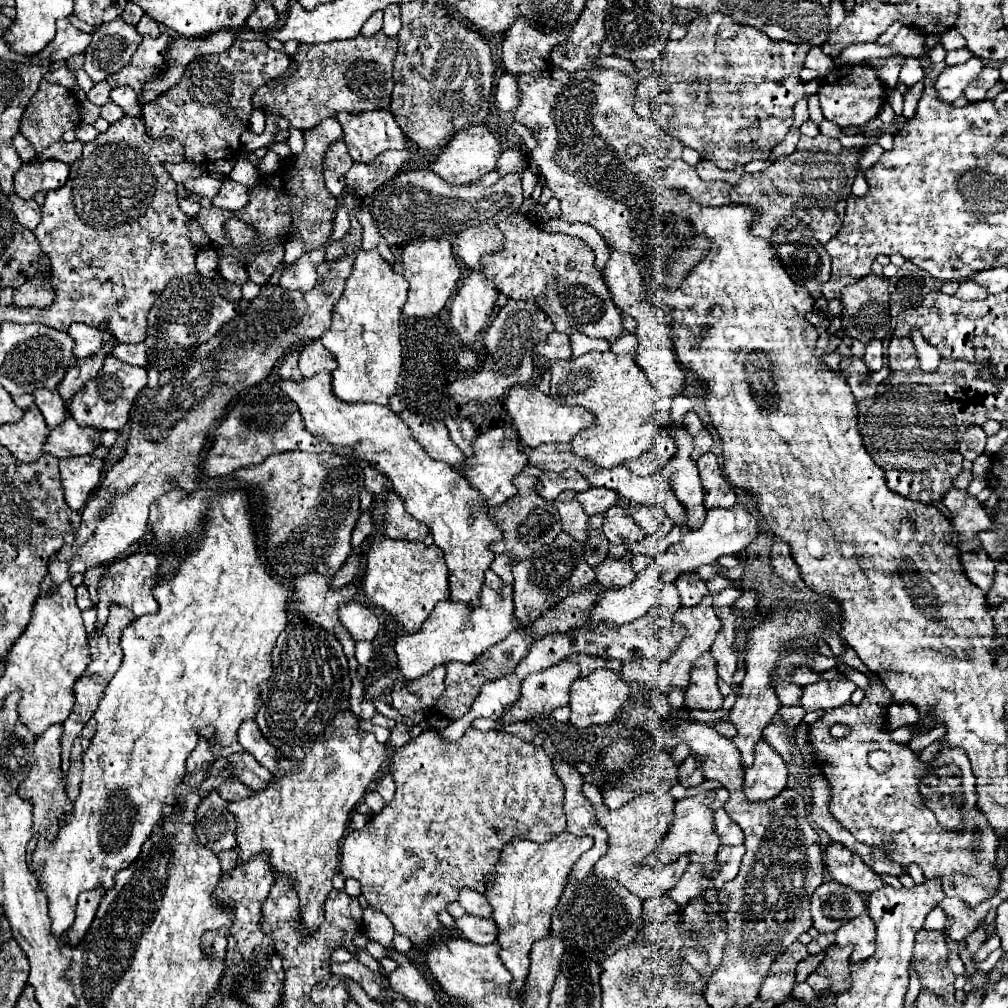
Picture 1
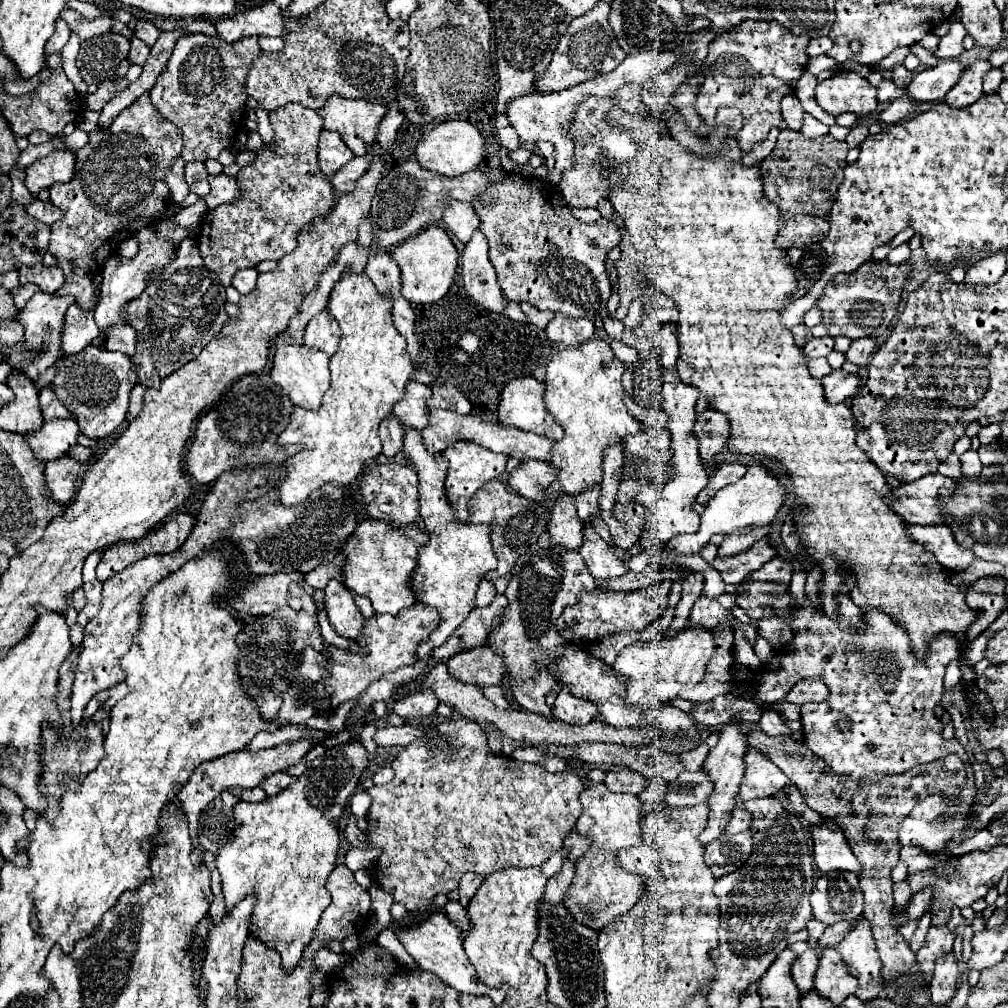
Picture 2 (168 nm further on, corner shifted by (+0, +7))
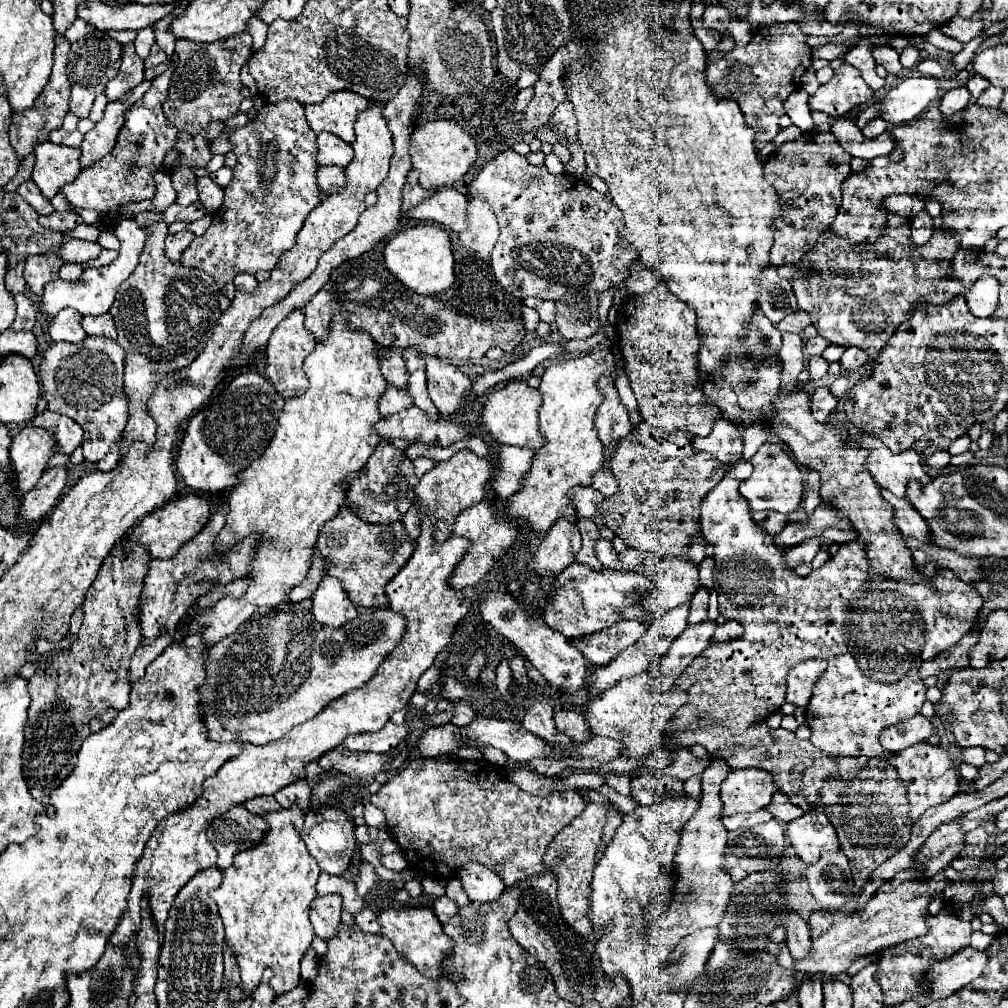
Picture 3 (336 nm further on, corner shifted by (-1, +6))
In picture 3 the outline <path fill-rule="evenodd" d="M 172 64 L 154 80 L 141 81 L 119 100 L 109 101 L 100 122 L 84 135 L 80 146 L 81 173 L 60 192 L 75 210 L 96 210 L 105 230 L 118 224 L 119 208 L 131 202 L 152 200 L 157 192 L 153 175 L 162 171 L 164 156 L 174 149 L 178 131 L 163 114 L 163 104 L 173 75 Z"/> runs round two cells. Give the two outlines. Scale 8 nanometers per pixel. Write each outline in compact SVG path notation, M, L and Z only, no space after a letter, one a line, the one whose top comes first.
M172 64L166 72L154 78L149 90L131 105L125 114L123 127L117 135L113 150L100 158L100 161L93 162L88 169L81 169L81 173L73 182L60 188L68 204L75 210L80 208L96 210L101 217L101 224L107 231L113 230L118 224L119 208L131 202L153 201L155 198L157 189L153 175L163 170L164 156L169 150L174 149L178 140L177 129L163 114L163 104L167 99L173 69Z
M143 79L119 100L108 102L101 121L95 123L94 128L84 135L83 143L80 146L82 169L88 169L93 162L100 161L100 158L113 150L117 135L120 134L121 127L123 127L125 114L131 105L140 100L145 91L149 90L151 83L153 80Z

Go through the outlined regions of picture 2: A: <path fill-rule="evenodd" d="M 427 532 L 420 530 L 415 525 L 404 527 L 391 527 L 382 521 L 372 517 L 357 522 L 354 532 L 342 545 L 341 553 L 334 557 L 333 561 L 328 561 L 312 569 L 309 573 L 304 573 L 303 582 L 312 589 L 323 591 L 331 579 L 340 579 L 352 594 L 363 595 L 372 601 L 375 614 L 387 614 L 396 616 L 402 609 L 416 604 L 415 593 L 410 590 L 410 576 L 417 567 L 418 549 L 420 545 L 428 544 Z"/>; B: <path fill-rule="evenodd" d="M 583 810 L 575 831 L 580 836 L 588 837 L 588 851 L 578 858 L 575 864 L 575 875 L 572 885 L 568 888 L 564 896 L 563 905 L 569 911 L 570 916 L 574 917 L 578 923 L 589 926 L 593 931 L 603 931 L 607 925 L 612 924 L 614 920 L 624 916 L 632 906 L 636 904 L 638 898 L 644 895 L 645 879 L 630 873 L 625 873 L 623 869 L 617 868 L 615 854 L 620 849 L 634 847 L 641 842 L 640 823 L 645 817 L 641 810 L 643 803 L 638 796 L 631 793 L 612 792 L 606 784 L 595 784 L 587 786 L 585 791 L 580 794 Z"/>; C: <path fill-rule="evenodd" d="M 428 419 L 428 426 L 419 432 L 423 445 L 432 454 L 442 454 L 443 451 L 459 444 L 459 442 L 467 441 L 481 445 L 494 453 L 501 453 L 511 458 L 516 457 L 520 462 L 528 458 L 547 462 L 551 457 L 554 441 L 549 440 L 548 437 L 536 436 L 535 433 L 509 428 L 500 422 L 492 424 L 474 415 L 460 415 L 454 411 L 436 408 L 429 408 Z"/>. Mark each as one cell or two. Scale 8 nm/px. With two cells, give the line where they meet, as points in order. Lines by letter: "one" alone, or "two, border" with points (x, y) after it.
A: two, border (341, 551), (344, 562), (340, 569), (340, 578)
B: one
C: one

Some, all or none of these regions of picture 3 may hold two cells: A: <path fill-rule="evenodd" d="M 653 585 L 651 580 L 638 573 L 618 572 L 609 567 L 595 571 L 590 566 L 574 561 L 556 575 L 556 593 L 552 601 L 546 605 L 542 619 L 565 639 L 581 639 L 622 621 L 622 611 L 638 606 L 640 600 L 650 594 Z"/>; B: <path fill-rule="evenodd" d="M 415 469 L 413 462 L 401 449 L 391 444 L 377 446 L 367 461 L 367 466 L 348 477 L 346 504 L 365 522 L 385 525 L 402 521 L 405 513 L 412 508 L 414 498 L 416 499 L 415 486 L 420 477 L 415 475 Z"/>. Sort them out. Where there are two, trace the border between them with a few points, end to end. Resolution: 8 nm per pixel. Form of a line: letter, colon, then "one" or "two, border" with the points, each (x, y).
A: one
B: one

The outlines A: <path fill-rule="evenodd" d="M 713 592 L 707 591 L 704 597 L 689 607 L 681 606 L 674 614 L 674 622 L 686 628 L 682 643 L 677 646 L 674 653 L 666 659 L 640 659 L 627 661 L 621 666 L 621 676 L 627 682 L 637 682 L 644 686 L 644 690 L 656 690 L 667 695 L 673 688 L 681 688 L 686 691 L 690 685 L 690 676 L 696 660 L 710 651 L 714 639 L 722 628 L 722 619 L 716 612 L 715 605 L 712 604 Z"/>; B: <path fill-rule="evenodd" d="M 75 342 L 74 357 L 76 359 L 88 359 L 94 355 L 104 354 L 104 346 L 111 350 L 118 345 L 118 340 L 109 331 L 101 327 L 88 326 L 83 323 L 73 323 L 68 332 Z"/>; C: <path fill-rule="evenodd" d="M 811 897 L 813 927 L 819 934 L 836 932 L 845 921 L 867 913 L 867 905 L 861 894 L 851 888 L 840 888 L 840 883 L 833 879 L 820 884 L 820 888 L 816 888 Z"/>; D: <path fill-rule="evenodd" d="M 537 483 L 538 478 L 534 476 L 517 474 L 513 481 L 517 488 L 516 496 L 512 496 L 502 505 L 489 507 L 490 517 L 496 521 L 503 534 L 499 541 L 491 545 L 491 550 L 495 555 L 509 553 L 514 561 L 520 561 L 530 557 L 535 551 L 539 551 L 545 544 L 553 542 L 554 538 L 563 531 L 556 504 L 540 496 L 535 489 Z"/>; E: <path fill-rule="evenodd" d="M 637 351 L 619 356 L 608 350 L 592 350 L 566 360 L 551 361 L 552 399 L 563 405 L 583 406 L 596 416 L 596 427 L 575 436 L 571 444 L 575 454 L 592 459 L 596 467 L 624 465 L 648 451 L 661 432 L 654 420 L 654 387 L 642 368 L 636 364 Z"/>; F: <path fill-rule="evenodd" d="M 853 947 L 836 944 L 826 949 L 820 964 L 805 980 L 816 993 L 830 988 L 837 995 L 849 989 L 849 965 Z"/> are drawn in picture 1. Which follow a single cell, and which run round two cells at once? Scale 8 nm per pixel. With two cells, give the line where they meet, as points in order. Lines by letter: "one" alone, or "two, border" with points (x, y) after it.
A: one
B: one
C: one
D: one
E: one
F: one

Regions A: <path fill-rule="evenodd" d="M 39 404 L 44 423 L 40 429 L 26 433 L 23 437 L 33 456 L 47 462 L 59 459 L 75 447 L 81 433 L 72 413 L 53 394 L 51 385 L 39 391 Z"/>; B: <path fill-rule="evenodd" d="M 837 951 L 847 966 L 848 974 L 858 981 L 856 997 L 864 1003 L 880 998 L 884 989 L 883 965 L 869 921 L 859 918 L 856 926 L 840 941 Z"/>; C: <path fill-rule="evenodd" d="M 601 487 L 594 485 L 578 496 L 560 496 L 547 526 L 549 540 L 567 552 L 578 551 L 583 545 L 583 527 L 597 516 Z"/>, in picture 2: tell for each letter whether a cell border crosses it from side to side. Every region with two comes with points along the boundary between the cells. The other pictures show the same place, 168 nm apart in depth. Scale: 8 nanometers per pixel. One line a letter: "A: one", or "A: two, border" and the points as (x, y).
A: two, border (72, 418), (53, 418), (44, 422)
B: one
C: two, border (575, 496), (574, 503), (577, 516), (585, 523)

